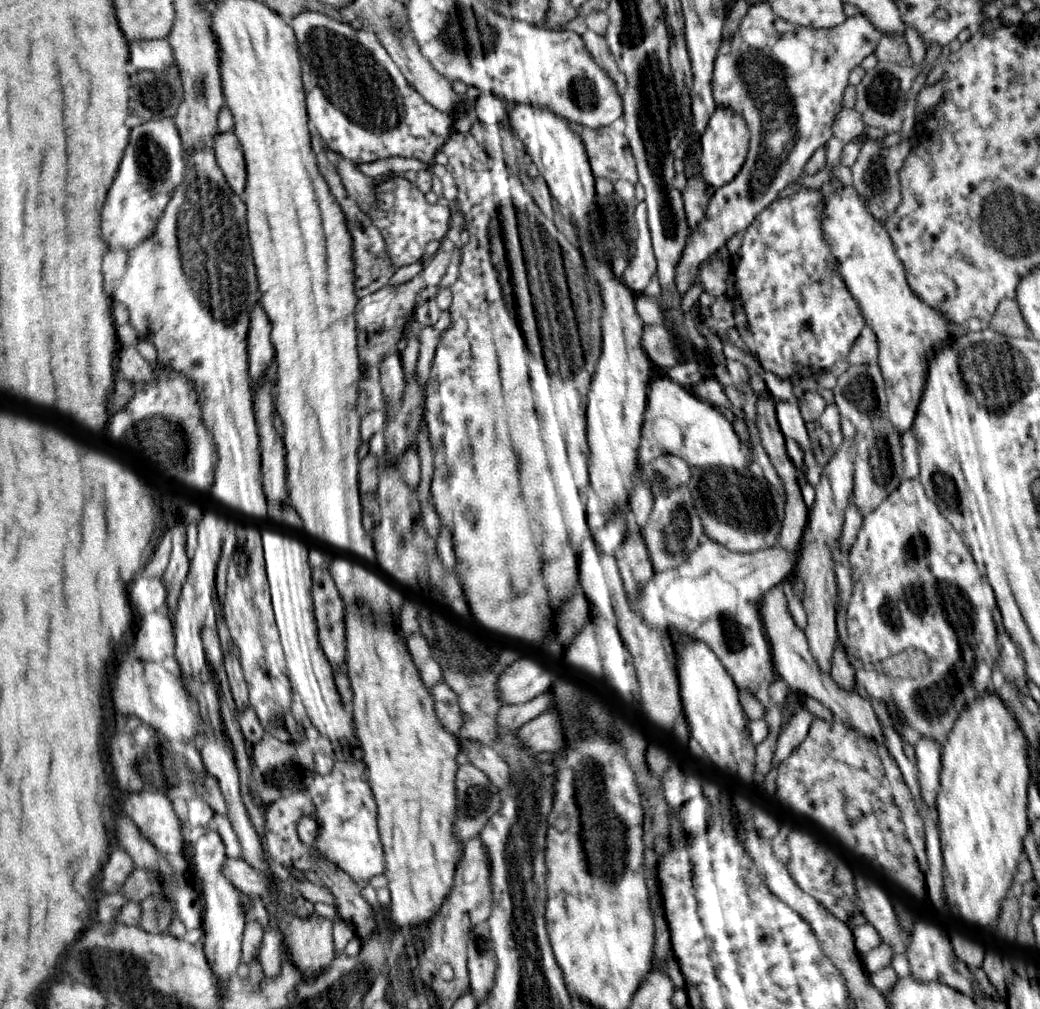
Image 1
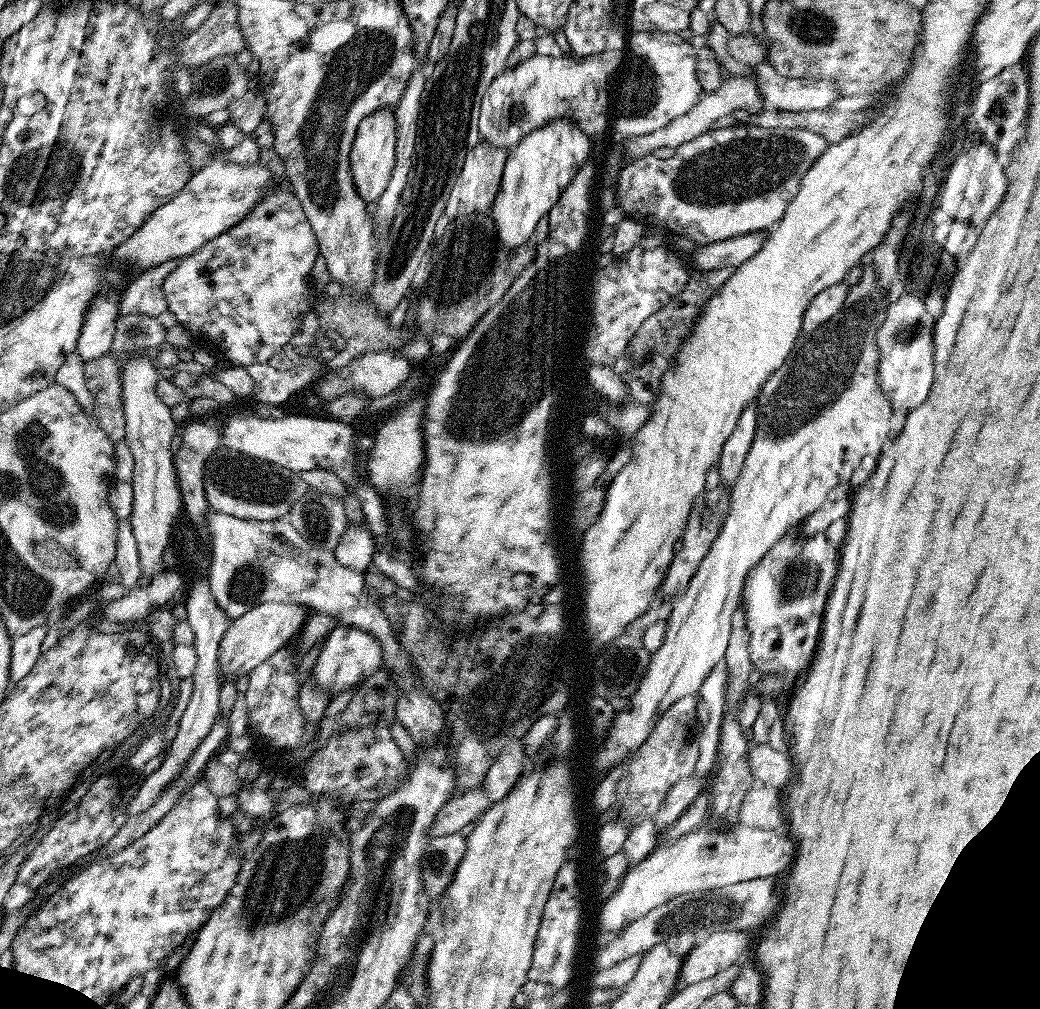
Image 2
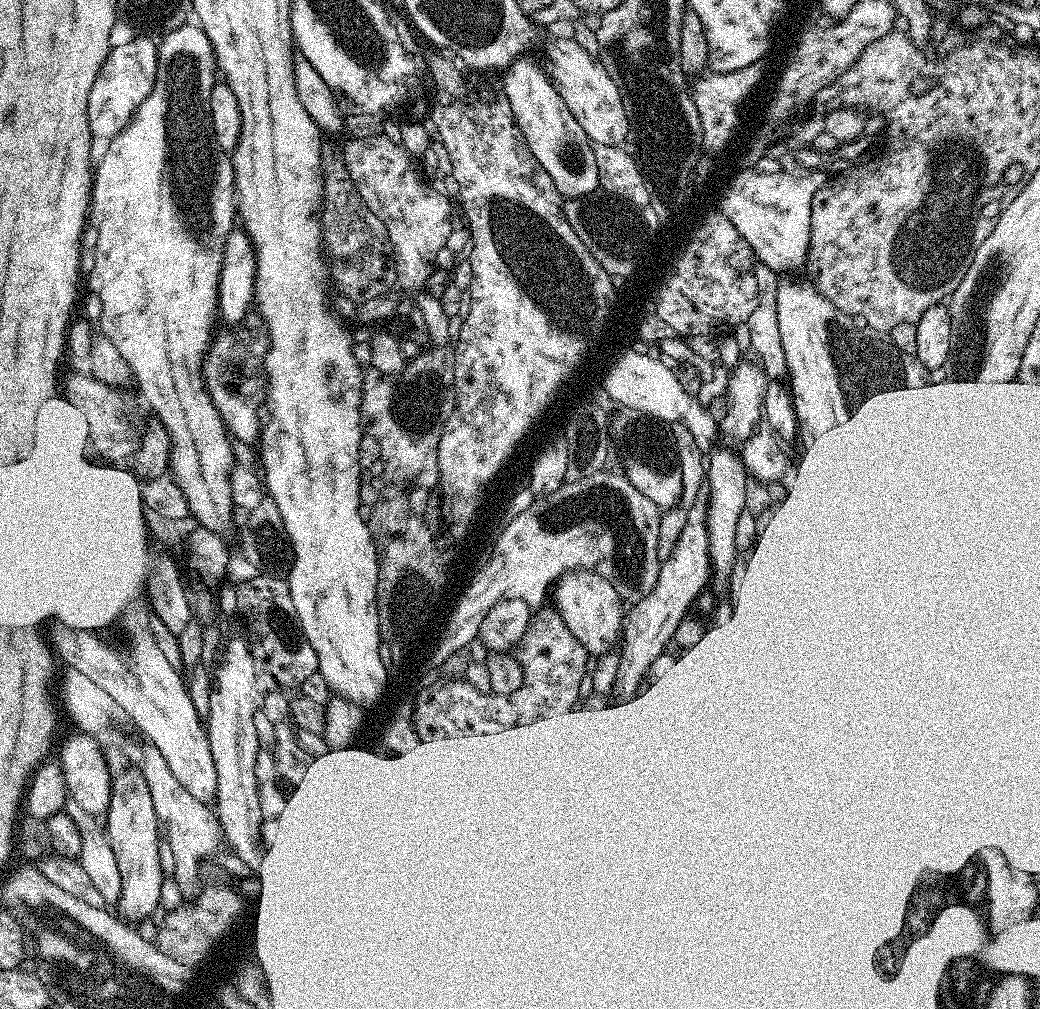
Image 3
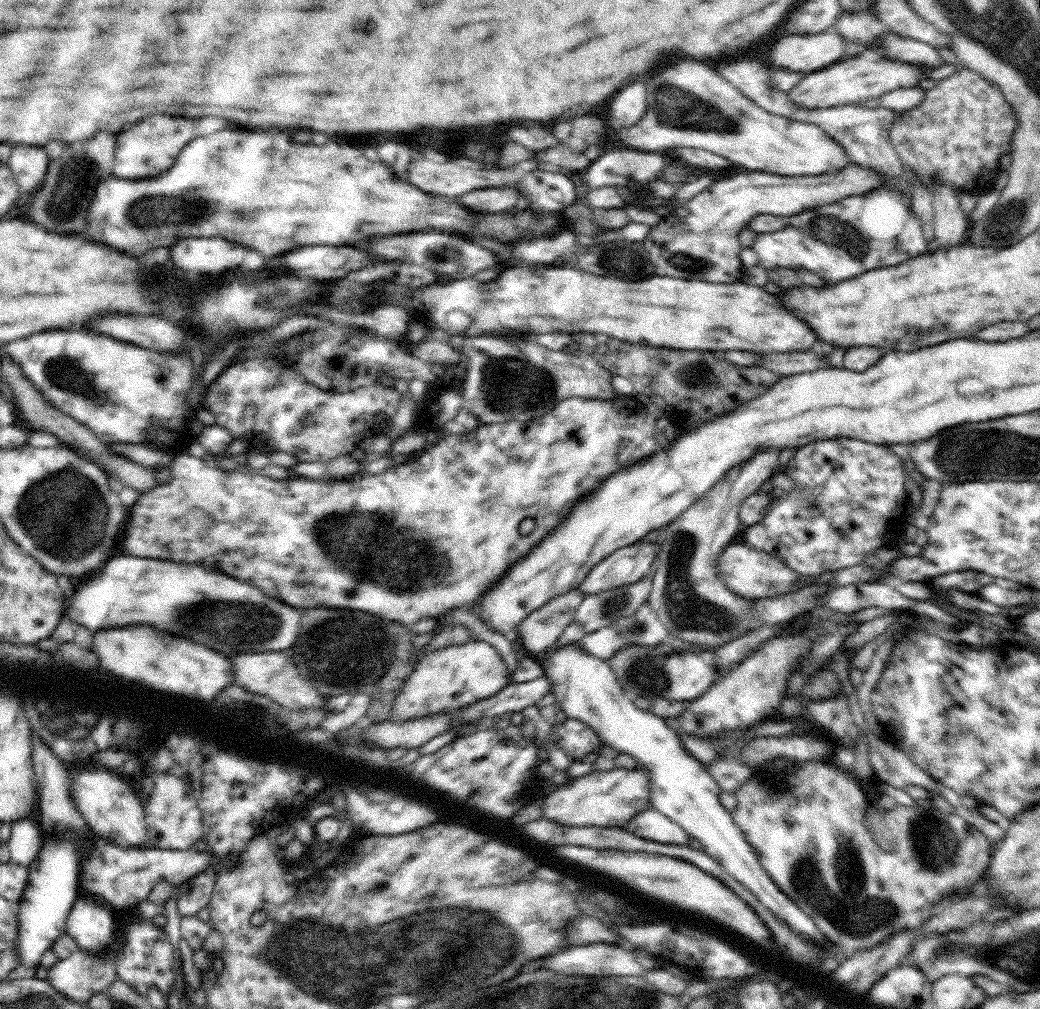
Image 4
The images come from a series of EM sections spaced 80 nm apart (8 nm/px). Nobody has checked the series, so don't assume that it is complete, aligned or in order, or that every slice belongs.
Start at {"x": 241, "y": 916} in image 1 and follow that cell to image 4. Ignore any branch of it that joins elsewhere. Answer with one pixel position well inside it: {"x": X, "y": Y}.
{"x": 855, "y": 81}

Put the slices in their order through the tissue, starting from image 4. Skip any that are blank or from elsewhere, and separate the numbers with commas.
4, 3, 2, 1

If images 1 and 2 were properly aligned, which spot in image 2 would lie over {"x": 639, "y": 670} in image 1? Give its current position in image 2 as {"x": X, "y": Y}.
{"x": 320, "y": 639}

